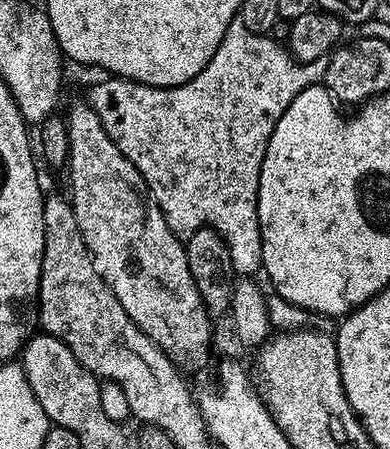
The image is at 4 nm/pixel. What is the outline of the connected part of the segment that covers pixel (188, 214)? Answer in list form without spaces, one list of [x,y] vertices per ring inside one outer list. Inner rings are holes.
[[[232,23],[228,27],[225,39],[221,39],[221,47],[217,47],[211,62],[199,73],[203,81],[197,87],[203,87],[203,103],[199,103],[201,107],[195,111],[197,117],[171,117],[171,113],[151,109],[149,97],[139,97],[141,101],[135,105],[135,81],[127,78],[112,77],[103,84],[93,83],[87,97],[88,106],[101,119],[102,126],[106,127],[107,117],[103,117],[103,109],[99,109],[99,97],[103,97],[103,93],[115,93],[111,85],[119,85],[119,93],[127,93],[127,97],[123,97],[123,101],[127,101],[123,125],[139,125],[139,133],[135,133],[135,129],[127,129],[123,137],[113,139],[115,145],[141,171],[148,192],[162,210],[168,227],[180,238],[191,237],[206,225],[225,232],[232,265],[241,277],[254,276],[253,273],[259,271],[263,264],[263,233],[259,215],[260,171],[267,154],[267,144],[277,127],[277,119],[281,119],[289,103],[293,103],[301,91],[322,82],[327,69],[327,57],[300,62],[273,38],[249,31],[242,23]]]

